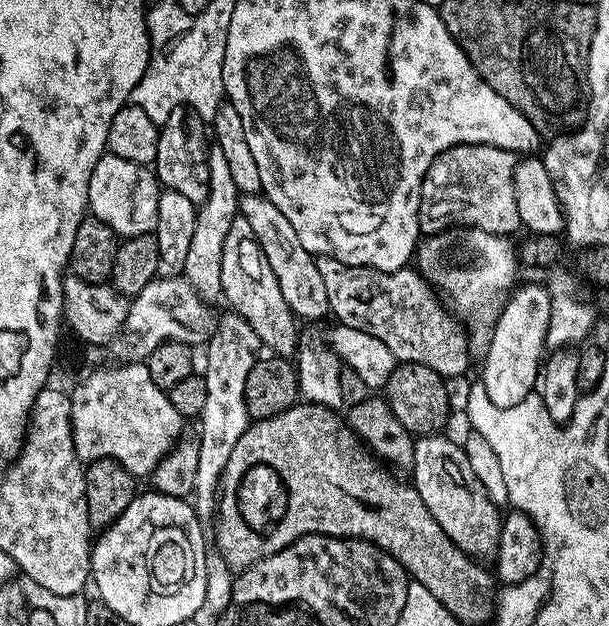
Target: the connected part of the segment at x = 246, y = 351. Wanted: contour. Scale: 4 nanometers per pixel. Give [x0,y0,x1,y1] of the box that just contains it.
[194,311,262,521]

